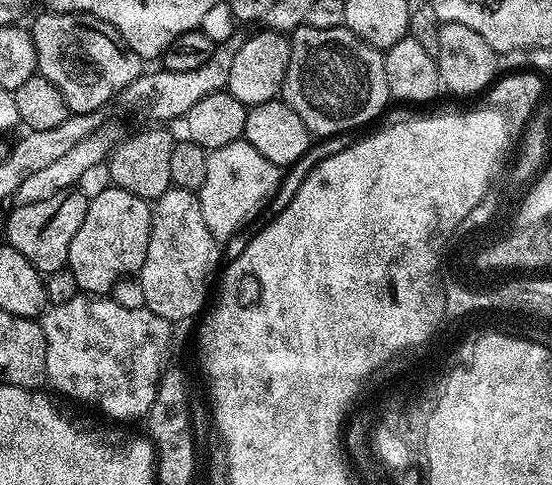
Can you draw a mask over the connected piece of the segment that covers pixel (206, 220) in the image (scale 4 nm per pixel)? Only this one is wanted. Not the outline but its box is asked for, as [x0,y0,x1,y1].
[196,137,282,245]

